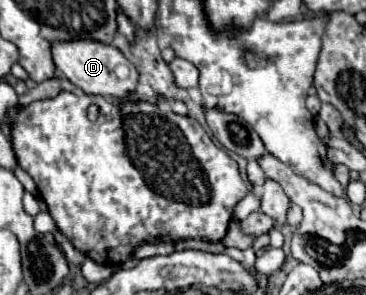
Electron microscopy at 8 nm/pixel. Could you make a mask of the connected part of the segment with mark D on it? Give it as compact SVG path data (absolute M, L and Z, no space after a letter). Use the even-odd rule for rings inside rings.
M77 40L77 42L55 42L53 44L53 62L57 66L57 70L69 80L73 82L77 88L81 88L85 94L95 94L95 96L111 96L111 98L119 98L125 100L135 92L139 74L131 68L131 62L111 44L101 44L101 42L93 42L93 40ZM127 66L129 74L127 76L119 76L117 68Z

